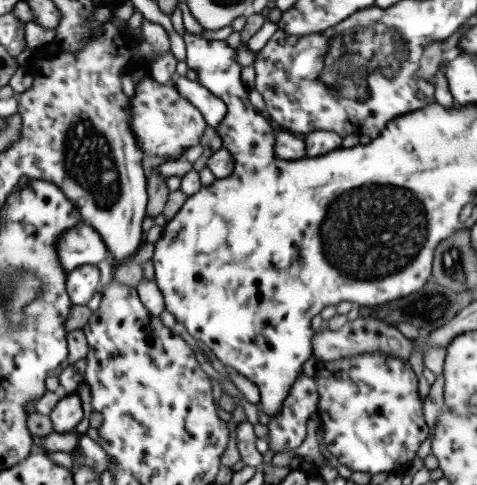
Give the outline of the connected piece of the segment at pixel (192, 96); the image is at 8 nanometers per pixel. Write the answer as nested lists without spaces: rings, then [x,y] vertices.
[[[175,75],[173,86],[185,100],[188,100],[201,113],[206,126],[215,129],[223,120],[226,113],[225,103],[219,100],[219,97],[213,96],[206,88],[203,88],[197,80],[191,81]]]

